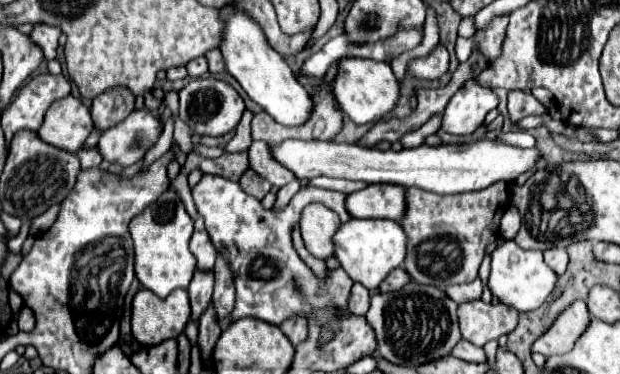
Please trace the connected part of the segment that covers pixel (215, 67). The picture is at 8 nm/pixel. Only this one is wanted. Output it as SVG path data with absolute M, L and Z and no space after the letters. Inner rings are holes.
M219 49L207 51L205 57L207 57L207 63L209 63L209 71L211 71L211 73L221 73L221 71L225 71L225 69L223 69L223 57L221 57Z

